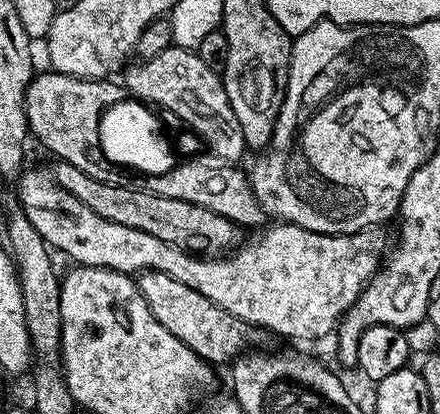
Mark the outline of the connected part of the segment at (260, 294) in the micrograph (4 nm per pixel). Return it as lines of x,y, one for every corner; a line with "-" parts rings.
22,171
19,177
21,184
20,207
27,218
42,235
50,249
62,252
73,259
72,263
86,268
110,268
126,274
140,274
149,271
162,271
178,282
191,286
199,294
209,298
215,306
221,307
228,314
233,314
241,321
253,327
272,330
291,340
311,342
334,333
347,309
358,299
365,285
375,276
386,255
389,241
382,227
366,228
352,232
350,235
324,235
321,232
309,231
305,227
284,222
266,227
262,235
251,240
246,239
236,250
216,258
195,256
184,252
179,246
163,242
143,230
131,230
131,226
119,226
119,222
107,222
99,218
91,206
83,206
79,198
67,194
53,181
52,175
45,172

